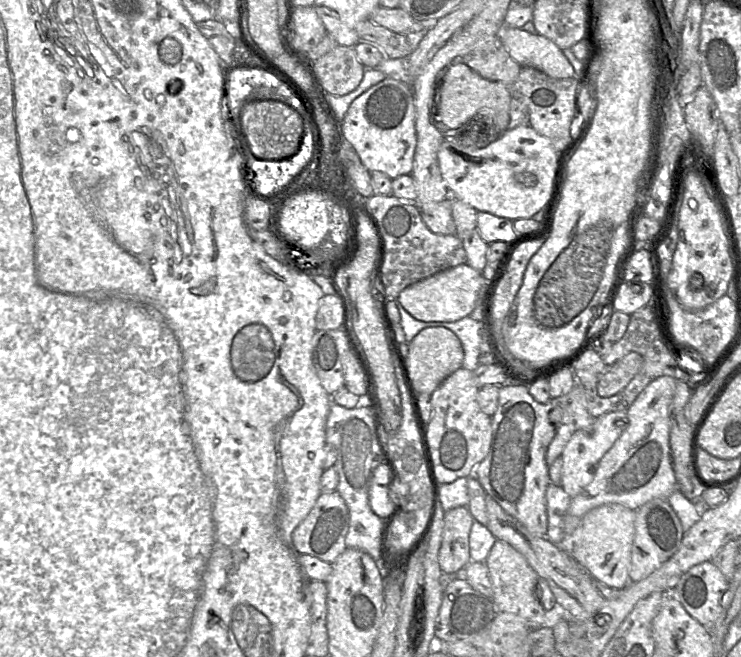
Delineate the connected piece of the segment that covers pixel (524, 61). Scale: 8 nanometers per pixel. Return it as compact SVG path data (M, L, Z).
M501 24L497 36L506 51L520 66L530 66L546 75L564 79L574 77L573 67L562 50L548 38L522 28Z

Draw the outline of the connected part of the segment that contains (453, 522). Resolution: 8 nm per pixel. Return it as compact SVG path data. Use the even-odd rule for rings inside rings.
M466 506L444 512L442 541L438 553L438 563L443 573L461 575L471 562L469 535L473 521Z

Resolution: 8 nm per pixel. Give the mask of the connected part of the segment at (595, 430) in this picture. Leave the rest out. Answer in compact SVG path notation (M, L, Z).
M615 411L594 418L589 428L577 430L569 439L562 452L561 487L570 498L578 495L594 478L598 463L613 446L627 424L627 412Z

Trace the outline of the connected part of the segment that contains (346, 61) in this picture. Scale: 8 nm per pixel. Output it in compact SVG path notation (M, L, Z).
M337 45L325 55L313 62L312 82L335 96L343 96L352 92L361 82L365 67L357 58L354 47Z

